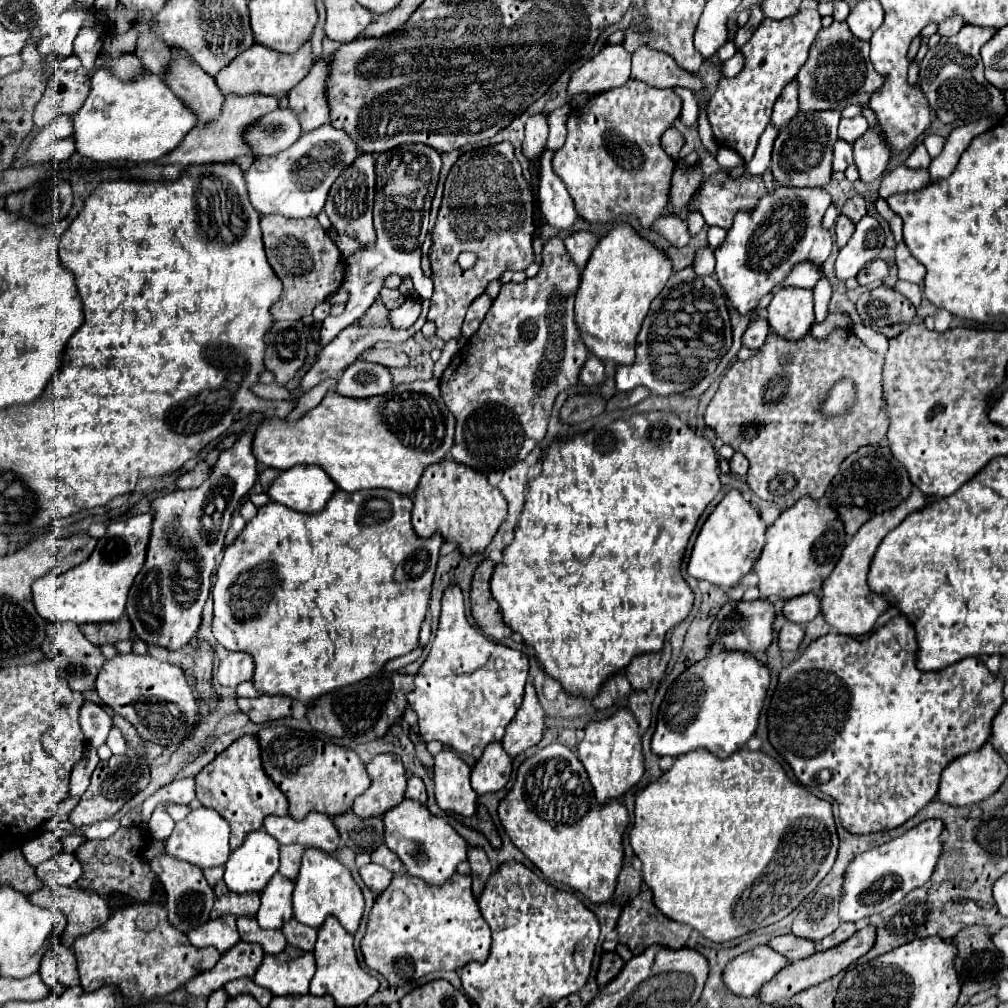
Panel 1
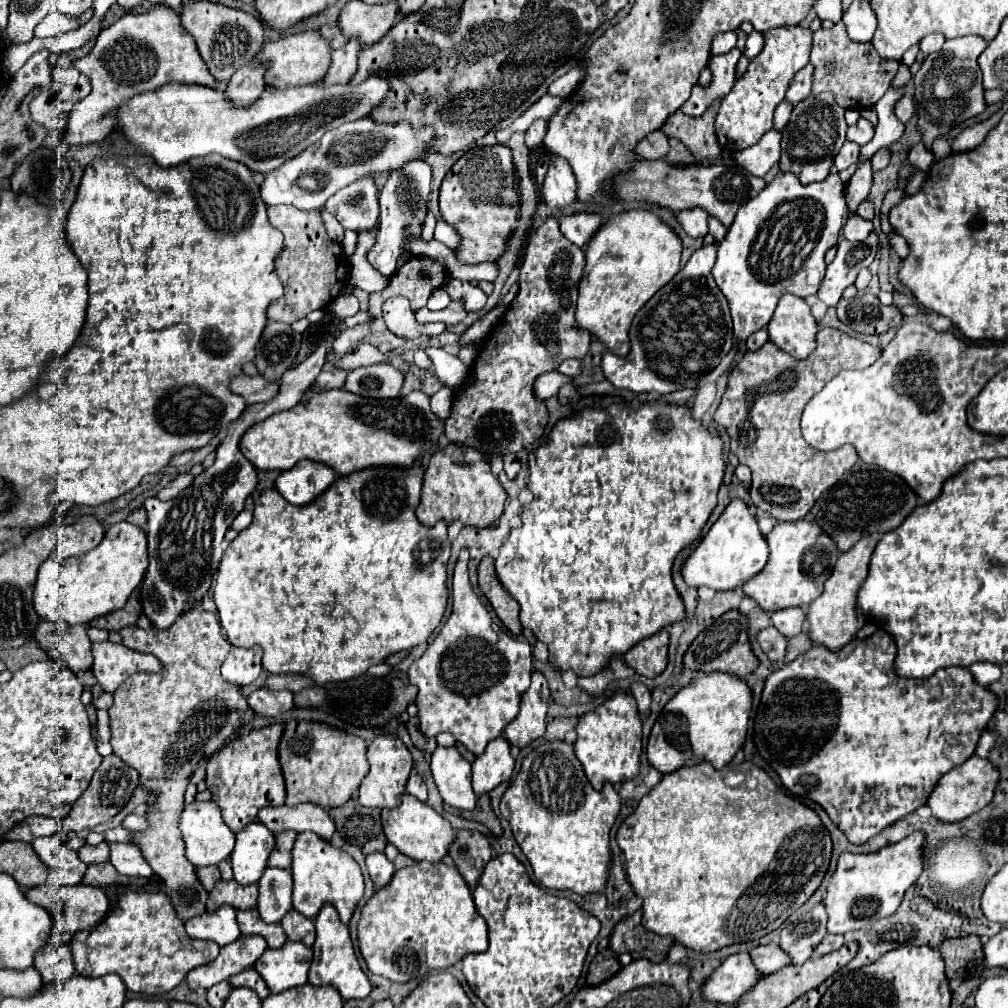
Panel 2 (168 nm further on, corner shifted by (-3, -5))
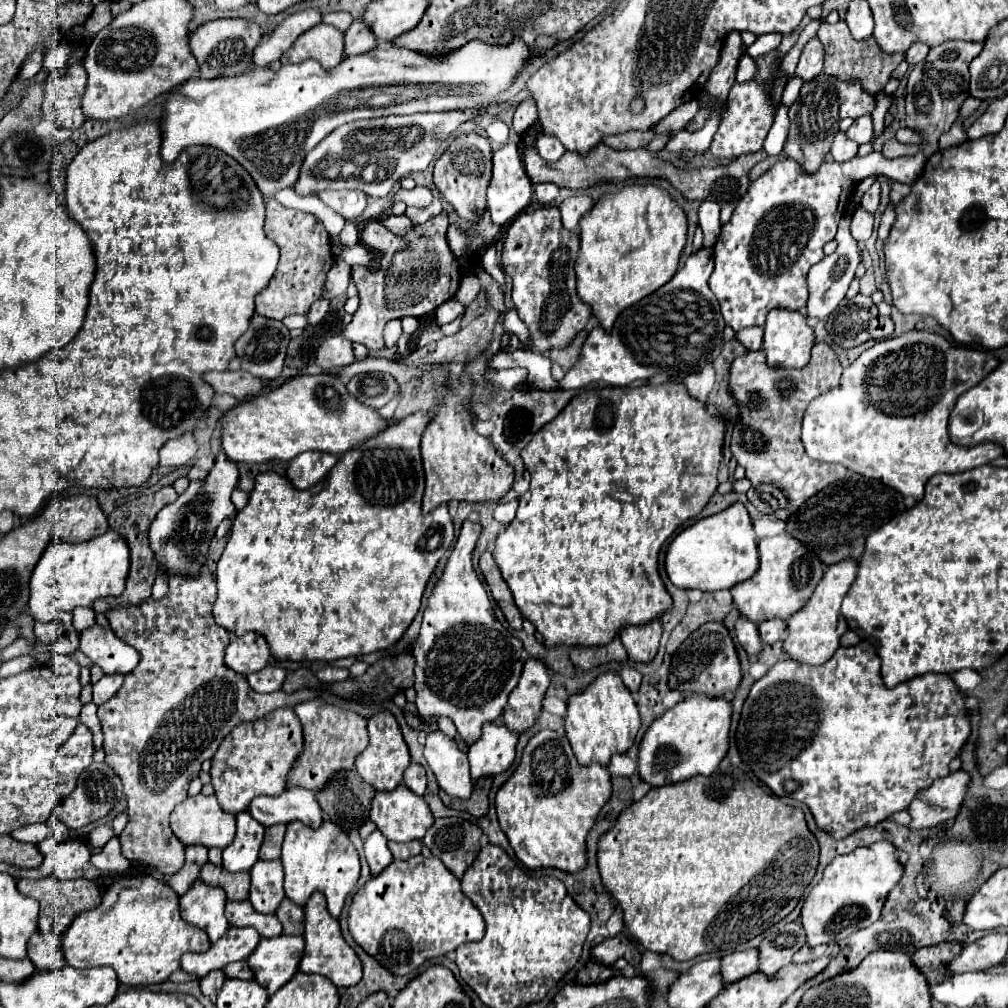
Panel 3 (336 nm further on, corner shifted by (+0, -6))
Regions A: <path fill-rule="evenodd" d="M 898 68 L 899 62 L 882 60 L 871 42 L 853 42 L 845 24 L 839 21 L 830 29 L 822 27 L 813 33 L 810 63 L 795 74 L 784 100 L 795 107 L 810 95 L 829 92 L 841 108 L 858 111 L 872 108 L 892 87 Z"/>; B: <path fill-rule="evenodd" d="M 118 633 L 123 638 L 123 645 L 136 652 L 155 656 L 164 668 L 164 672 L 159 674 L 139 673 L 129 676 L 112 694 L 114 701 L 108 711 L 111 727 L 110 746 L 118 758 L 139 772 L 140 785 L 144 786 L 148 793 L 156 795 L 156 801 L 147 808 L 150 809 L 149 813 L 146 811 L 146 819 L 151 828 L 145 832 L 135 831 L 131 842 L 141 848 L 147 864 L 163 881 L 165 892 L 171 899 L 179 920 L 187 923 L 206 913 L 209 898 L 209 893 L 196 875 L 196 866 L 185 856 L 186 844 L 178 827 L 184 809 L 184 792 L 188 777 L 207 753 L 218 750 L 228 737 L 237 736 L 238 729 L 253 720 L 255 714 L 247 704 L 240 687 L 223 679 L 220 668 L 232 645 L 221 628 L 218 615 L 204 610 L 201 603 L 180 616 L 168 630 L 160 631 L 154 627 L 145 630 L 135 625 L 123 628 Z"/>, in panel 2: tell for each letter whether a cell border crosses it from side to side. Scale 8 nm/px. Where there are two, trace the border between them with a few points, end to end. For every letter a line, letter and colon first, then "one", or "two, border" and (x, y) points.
A: two, border (810, 62), (813, 69), (811, 77), (812, 94)
B: one

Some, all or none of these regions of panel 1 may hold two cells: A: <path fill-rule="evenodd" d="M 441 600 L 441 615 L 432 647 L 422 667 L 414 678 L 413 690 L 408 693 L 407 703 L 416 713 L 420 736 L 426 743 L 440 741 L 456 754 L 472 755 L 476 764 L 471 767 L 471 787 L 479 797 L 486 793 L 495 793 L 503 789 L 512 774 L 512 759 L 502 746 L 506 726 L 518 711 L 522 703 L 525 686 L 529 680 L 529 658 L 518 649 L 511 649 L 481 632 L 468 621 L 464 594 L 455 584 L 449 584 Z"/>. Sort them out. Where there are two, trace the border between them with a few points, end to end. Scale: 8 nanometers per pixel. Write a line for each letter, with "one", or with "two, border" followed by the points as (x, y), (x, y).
A: two, border (501, 742), (490, 742), (483, 749), (477, 760)

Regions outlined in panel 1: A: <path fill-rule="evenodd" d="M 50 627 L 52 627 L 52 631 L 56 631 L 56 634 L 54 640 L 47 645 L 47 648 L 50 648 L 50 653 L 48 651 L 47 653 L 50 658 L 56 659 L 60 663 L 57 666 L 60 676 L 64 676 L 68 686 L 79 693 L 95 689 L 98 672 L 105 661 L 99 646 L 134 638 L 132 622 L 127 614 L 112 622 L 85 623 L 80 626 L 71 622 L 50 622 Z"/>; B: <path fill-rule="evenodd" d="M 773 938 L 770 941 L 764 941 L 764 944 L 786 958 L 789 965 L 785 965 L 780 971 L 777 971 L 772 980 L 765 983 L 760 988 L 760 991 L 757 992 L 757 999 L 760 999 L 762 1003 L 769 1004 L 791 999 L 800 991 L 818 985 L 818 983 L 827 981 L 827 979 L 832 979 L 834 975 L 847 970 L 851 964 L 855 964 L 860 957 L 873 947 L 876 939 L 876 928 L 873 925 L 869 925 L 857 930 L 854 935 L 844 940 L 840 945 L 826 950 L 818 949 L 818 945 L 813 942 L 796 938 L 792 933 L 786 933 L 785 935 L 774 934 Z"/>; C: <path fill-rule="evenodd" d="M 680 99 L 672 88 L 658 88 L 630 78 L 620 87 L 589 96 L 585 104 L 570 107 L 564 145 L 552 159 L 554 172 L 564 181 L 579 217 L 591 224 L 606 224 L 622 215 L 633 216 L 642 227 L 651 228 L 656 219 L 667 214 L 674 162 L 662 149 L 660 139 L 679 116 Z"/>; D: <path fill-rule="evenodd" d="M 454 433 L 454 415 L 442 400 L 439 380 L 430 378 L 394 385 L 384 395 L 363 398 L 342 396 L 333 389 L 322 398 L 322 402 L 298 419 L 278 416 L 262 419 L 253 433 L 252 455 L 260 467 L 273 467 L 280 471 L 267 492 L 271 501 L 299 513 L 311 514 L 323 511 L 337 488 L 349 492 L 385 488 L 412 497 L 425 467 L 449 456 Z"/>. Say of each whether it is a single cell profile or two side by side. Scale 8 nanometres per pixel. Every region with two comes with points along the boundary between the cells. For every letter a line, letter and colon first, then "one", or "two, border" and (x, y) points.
A: two, border (79, 626), (78, 628), (82, 633), (98, 646)
B: two, border (818, 949), (803, 958), (789, 964)
C: one
D: two, border (280, 472), (295, 464), (311, 463), (319, 466), (337, 487)

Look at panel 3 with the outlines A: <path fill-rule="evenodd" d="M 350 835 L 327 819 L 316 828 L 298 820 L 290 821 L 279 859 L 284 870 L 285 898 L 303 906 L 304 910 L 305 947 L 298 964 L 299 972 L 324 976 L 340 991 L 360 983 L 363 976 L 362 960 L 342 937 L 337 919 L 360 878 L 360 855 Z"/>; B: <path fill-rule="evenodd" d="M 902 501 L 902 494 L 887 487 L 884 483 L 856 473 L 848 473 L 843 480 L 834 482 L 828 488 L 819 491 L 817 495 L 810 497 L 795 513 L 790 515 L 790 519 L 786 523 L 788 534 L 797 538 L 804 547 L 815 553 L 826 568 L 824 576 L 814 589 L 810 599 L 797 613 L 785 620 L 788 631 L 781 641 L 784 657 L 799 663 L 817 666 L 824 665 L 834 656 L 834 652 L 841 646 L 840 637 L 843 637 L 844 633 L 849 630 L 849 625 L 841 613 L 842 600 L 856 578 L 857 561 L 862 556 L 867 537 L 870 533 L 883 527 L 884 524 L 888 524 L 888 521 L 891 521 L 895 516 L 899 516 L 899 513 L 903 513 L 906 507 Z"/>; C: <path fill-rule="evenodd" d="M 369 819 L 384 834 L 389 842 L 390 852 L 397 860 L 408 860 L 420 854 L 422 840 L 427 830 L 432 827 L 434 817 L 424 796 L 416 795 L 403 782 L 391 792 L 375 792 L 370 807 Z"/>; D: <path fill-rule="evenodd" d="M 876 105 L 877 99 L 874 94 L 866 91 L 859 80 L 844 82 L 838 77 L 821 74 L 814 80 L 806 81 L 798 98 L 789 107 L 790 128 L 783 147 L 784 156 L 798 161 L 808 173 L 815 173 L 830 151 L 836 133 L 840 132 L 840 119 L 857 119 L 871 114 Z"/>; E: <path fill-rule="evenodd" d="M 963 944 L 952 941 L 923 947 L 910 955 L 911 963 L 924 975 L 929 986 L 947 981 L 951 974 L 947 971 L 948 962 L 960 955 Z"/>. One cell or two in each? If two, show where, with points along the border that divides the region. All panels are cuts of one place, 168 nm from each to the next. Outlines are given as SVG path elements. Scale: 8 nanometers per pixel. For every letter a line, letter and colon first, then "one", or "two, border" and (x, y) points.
A: two, border (303, 906), (307, 899), (316, 890), (319, 890), (324, 895), (327, 910), (336, 918)
B: two, border (856, 562), (851, 558), (846, 558), (826, 567)
C: two, border (420, 840), (415, 839), (401, 842), (391, 840), (389, 842)
D: one
E: one

